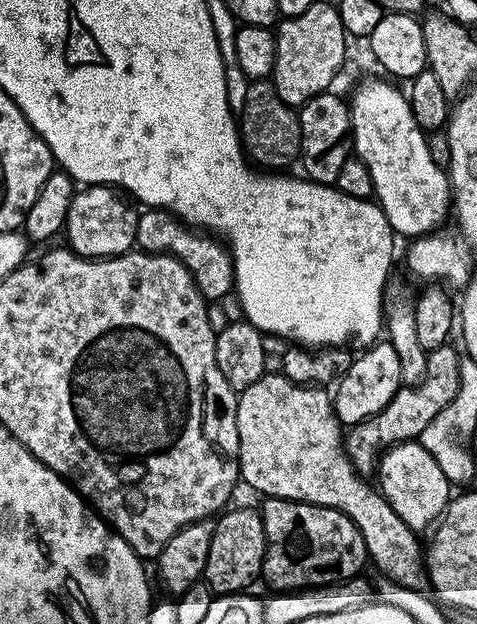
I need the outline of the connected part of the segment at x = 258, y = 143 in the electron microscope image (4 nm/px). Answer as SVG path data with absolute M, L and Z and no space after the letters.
M270 79L252 80L248 83L245 90L245 106L241 106L237 113L237 123L243 151L260 169L283 170L286 169L283 168L286 164L294 165L298 161L301 150L298 111L281 102L281 94L277 94Z

